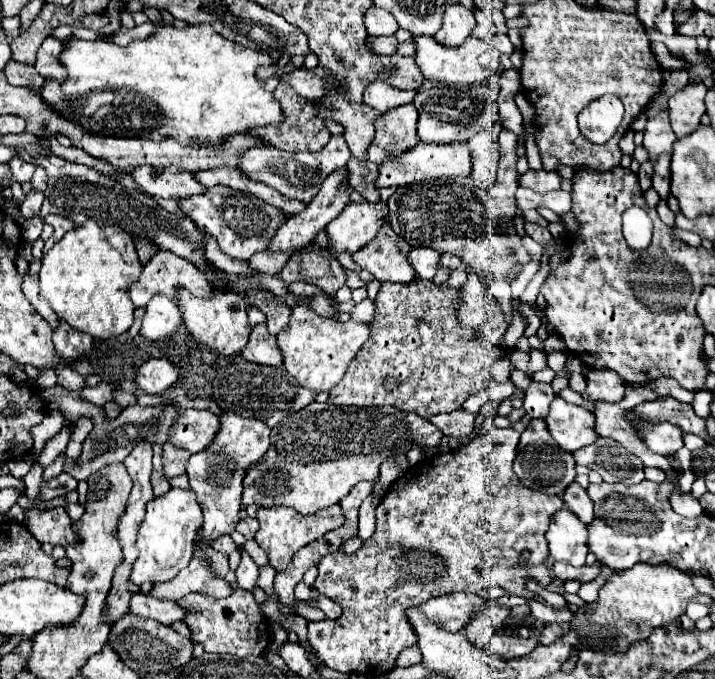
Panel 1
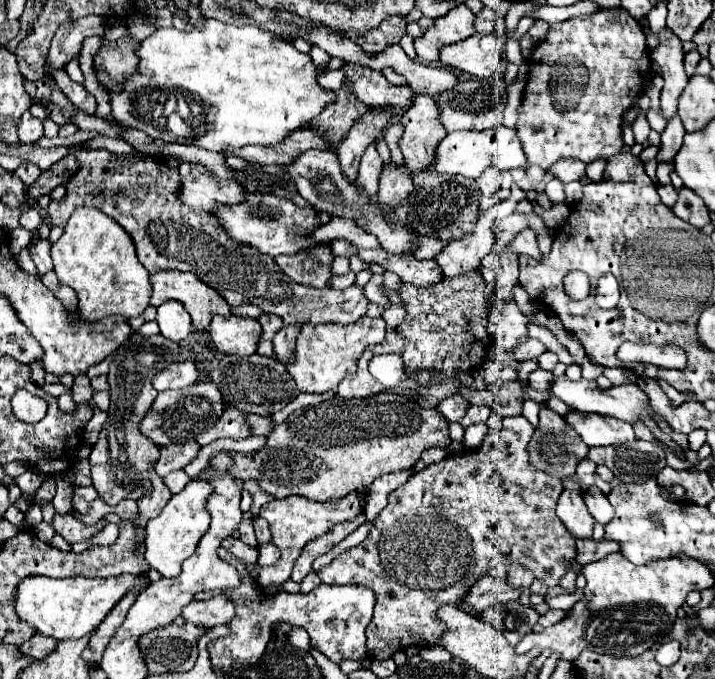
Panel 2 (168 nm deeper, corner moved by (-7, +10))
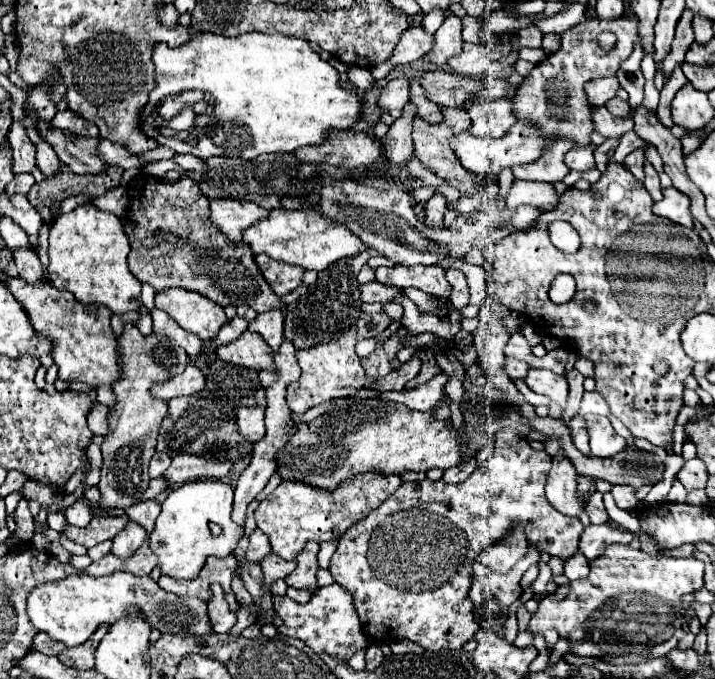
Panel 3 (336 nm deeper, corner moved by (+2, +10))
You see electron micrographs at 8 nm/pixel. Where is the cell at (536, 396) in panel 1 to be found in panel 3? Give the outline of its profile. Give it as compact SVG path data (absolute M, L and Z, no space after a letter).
M513 357L505 359L505 371L511 379L525 379L525 373L529 371L529 365L525 361L517 361Z

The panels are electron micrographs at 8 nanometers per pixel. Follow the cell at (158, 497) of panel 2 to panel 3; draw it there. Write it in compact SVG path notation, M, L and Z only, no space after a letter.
M129 521L129 525L113 539L111 545L111 553L125 559L129 555L133 555L145 541L145 529L141 529L141 525L137 525L135 521Z

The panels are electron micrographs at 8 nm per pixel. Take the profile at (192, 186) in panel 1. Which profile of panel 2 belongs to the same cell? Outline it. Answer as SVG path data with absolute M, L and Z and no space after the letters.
M180 163L180 189L178 197L188 207L202 207L214 213L216 203L234 205L242 201L244 189L234 181L218 179L208 167L200 163Z

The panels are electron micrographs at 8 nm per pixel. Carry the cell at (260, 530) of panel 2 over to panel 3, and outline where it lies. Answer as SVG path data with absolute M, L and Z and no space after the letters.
M257 529L253 535L249 535L249 549L247 549L247 559L249 559L249 563L251 563L251 561L253 561L253 563L261 563L263 557L269 555L269 553L271 553L271 545L269 545L265 533L261 533L261 531Z

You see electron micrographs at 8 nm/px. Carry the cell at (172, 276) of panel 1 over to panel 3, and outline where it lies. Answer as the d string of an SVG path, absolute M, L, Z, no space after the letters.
M165 289L157 293L155 307L169 313L181 329L197 333L203 341L213 341L219 329L229 323L221 305L185 289Z

